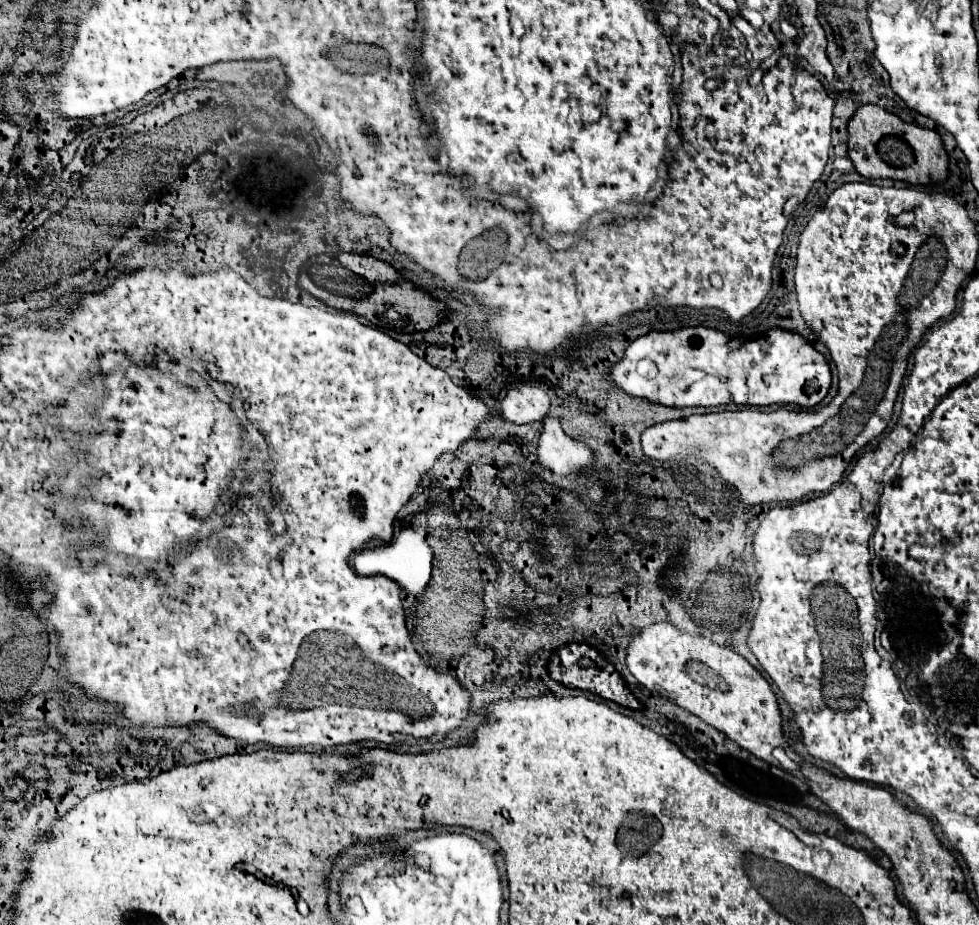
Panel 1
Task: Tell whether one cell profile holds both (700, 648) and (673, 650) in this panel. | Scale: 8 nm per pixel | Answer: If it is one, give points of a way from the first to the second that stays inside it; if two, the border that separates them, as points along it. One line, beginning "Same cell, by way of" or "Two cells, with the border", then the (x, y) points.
Same cell, by way of (687, 646)

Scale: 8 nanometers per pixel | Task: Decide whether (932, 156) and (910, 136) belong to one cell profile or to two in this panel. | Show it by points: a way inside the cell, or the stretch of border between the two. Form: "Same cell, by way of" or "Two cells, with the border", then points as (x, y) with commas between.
Same cell, by way of (922, 145)

